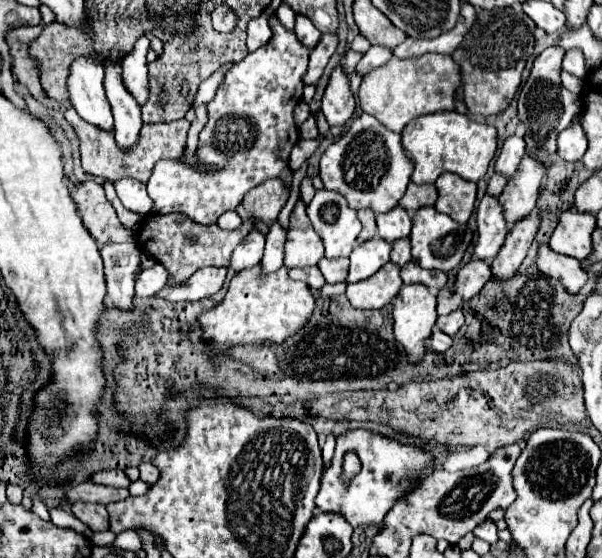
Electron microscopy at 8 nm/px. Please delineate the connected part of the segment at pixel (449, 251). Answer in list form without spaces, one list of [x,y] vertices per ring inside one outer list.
[[[420,207],[412,217],[412,233],[410,233],[412,259],[424,269],[440,269],[448,273],[462,261],[464,251],[470,245],[470,239],[472,231],[466,229],[466,225],[460,225],[452,217],[438,213],[434,207]]]

